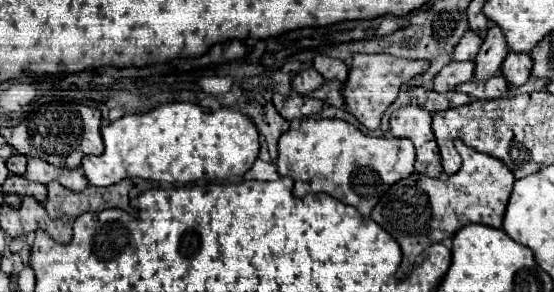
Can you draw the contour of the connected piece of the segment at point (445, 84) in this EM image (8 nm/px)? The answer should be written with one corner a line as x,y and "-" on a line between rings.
451,61
451,65
445,65
437,77
435,77
435,91
445,93
453,91
457,85
471,81
475,75
475,61

